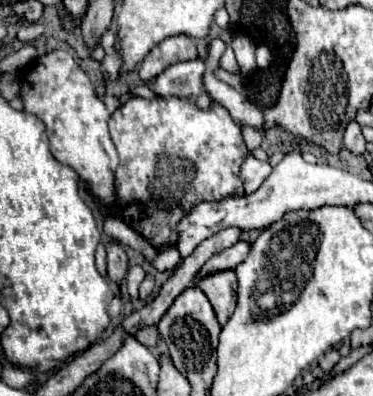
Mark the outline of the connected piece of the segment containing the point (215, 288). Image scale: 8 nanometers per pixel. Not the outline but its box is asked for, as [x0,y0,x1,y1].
[196,270,236,326]

